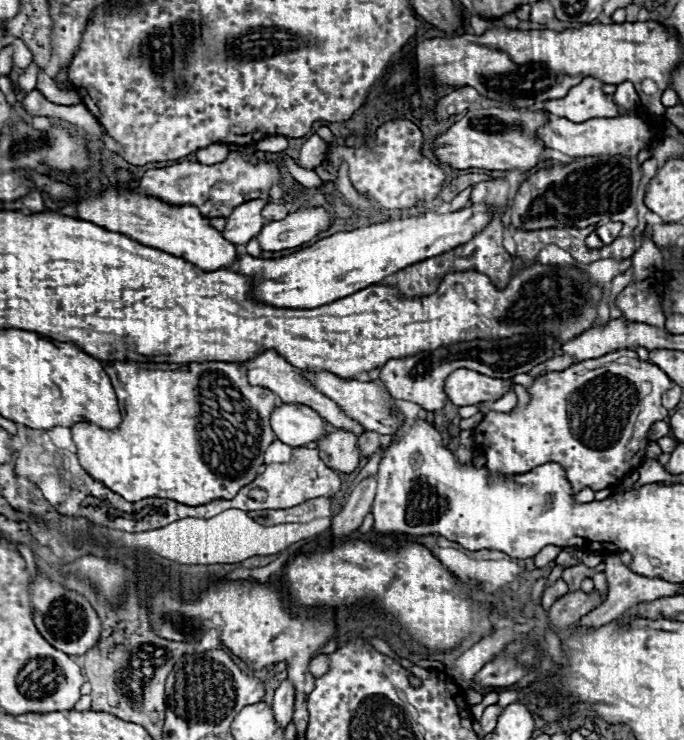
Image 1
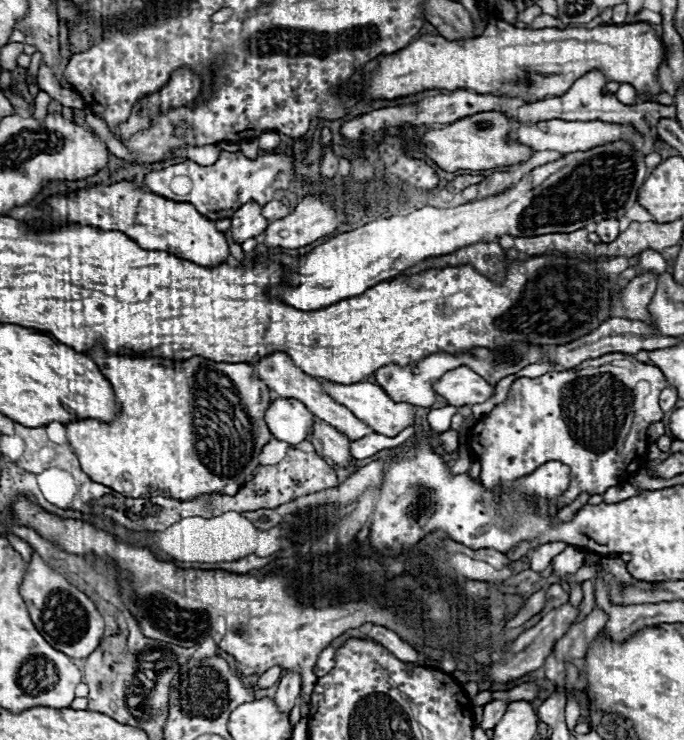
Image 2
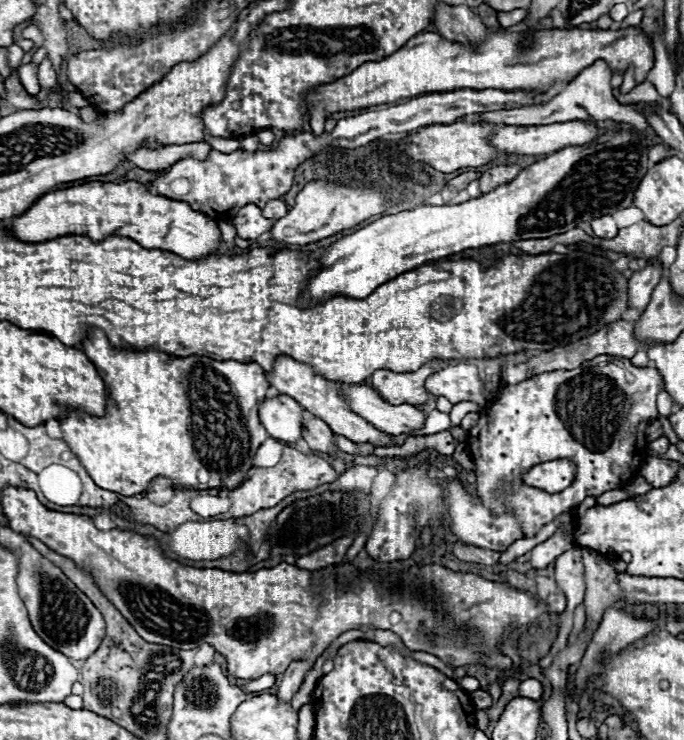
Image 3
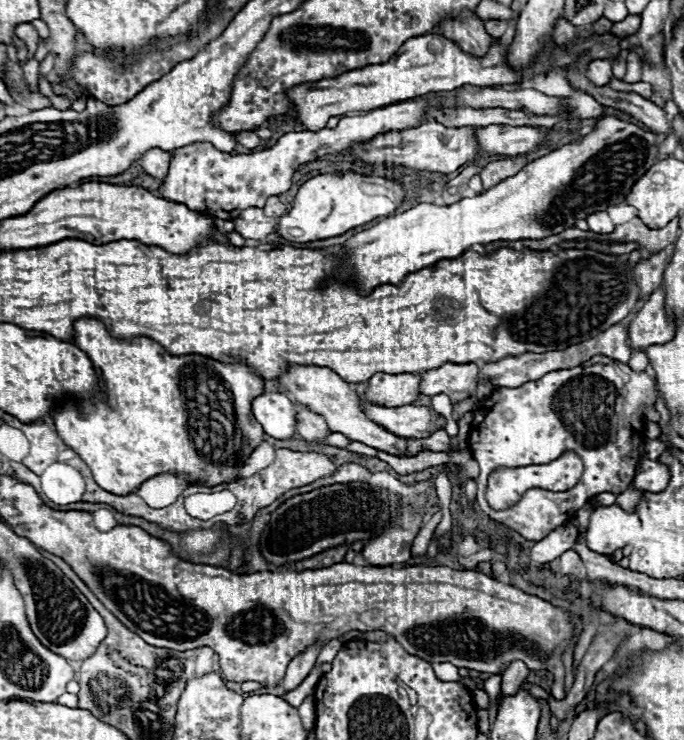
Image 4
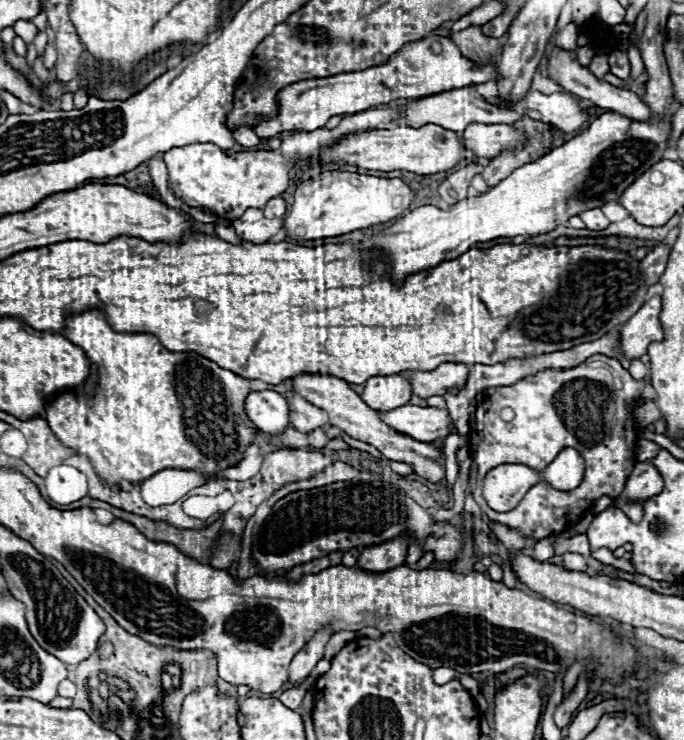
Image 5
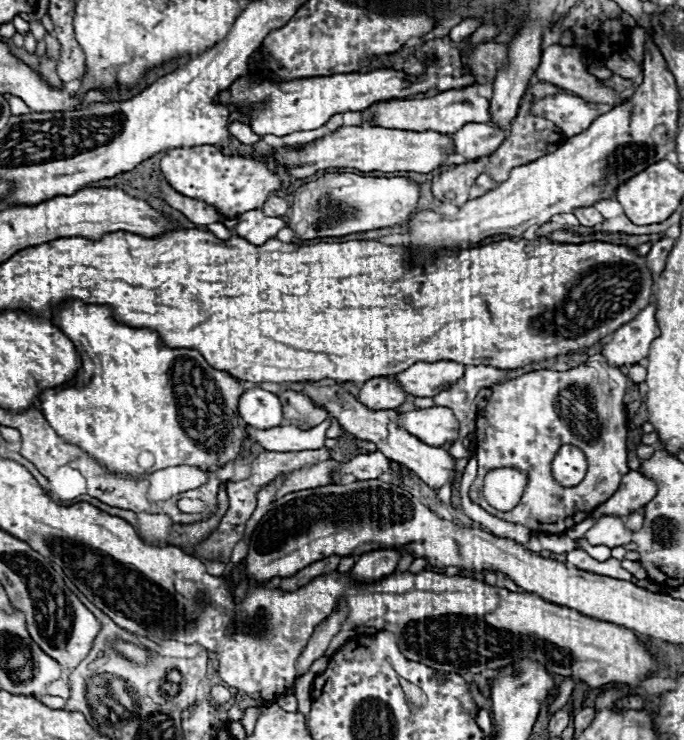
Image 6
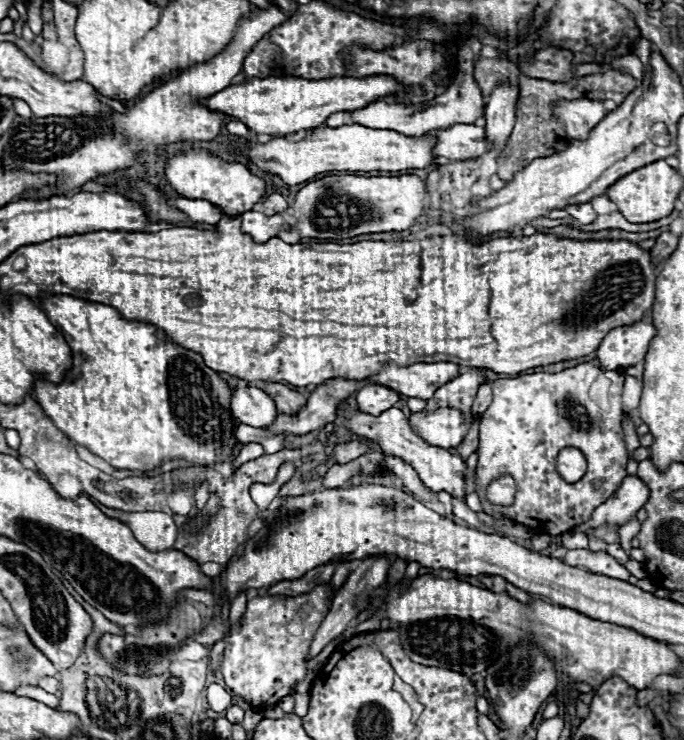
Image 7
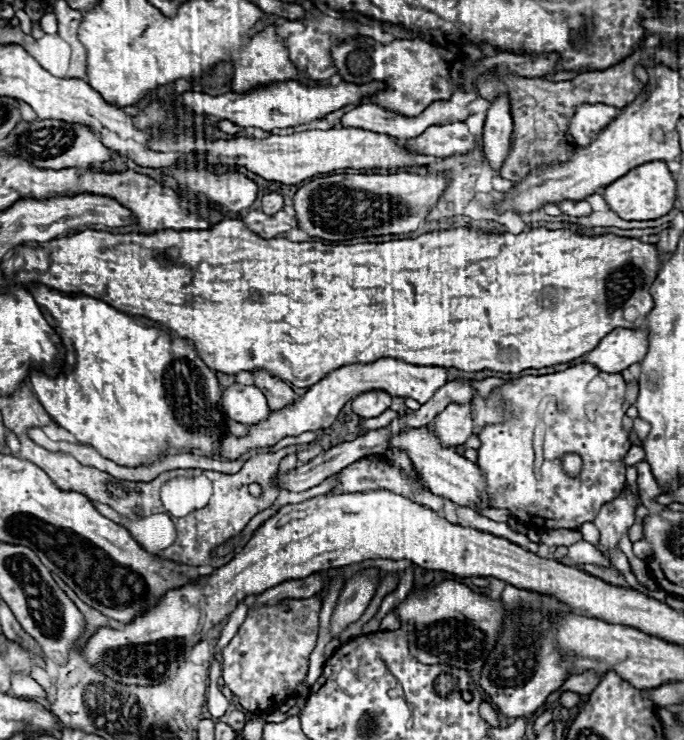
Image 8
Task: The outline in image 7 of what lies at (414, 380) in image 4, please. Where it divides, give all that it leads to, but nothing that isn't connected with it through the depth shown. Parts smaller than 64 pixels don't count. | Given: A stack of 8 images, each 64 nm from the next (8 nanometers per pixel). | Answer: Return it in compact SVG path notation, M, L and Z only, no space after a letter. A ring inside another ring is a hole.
M366 384L356 394L358 408L366 414L382 414L384 410L392 408L398 400L400 400L400 394L382 384Z

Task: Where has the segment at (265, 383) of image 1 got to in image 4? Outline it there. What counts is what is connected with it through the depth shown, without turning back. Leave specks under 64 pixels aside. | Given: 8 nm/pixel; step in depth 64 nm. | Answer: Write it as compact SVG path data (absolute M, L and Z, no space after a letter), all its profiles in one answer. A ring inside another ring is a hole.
M290 364L284 368L284 372L278 376L278 386L284 388L288 394L292 392L290 398L294 398L294 402L310 408L312 412L320 414L326 418L328 428L332 432L340 432L344 436L348 436L352 442L362 442L368 444L372 448L384 450L392 456L404 456L406 450L406 440L400 436L390 434L388 430L382 430L382 426L370 422L366 418L366 414L362 414L360 408L360 400L358 394L350 388L348 382L344 382L342 378L338 378L332 370L326 368L318 368L318 366L298 366L298 364Z

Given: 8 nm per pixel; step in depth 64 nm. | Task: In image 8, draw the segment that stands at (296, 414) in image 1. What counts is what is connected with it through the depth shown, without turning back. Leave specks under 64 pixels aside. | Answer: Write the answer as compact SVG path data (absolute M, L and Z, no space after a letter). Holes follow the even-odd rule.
M232 384L224 390L222 408L228 414L228 418L248 426L264 422L272 412L262 390L258 390L256 386L242 384Z

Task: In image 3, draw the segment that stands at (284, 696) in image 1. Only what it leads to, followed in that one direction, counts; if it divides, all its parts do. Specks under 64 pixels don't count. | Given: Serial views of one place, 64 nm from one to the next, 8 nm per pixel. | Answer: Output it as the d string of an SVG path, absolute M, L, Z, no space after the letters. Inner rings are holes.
M292 662L288 666L288 670L282 674L282 680L280 680L280 688L278 688L278 698L282 702L292 702L294 694L298 692L300 684L304 682L304 676L306 672L310 670L310 664L308 662Z

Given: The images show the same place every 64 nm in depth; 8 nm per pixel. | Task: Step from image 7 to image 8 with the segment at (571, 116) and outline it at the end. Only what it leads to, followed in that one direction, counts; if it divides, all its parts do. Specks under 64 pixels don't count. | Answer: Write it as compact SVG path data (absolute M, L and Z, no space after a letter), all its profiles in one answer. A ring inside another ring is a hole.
M580 104L574 112L574 116L570 118L570 134L574 136L578 146L588 146L594 138L594 134L598 134L598 130L602 130L602 126L608 126L608 122L612 118L616 118L620 114L618 108L614 106L606 106L606 104Z

